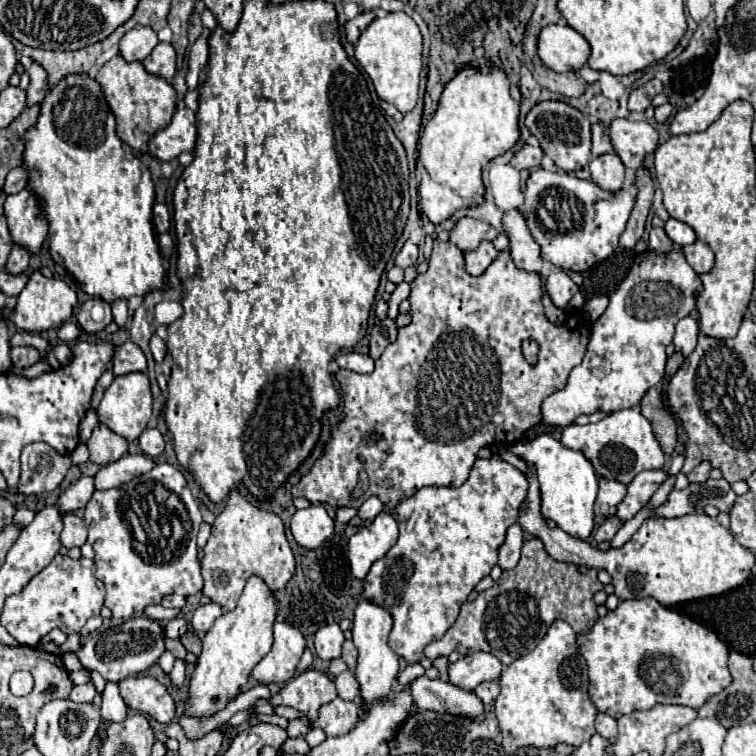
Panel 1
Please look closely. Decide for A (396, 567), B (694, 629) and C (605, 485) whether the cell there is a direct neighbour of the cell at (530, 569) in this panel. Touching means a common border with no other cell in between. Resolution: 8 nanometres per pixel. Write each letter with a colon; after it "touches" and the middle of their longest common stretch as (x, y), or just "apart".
A: touches (446, 631)
B: touches (589, 628)
C: apart

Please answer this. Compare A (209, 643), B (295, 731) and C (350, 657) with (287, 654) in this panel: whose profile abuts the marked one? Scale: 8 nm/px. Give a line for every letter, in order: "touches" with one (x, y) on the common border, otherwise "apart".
A: touches (267, 652)
B: apart
C: apart

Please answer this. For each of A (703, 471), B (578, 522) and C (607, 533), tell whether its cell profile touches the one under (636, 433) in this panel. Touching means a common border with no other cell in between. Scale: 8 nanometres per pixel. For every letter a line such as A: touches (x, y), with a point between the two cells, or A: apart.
A: apart
B: touches (581, 453)
C: apart

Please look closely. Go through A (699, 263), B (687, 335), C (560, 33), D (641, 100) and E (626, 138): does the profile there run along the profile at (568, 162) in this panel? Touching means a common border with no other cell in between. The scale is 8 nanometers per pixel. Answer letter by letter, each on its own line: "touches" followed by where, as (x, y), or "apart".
A: apart
B: apart
C: apart
D: apart
E: apart

